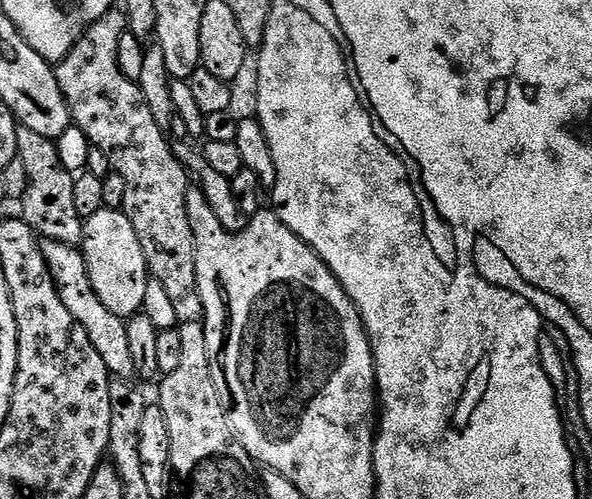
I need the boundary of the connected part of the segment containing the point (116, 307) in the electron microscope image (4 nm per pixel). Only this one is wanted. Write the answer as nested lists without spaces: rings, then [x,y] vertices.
[[[98,210],[92,218],[83,223],[83,259],[89,272],[91,287],[101,296],[101,304],[109,308],[121,319],[132,318],[140,313],[145,300],[145,288],[149,281],[149,271],[141,240],[133,232],[133,224],[122,210]]]

